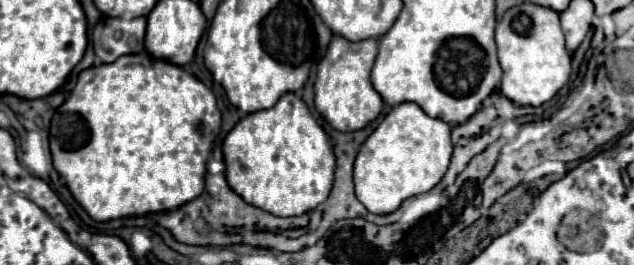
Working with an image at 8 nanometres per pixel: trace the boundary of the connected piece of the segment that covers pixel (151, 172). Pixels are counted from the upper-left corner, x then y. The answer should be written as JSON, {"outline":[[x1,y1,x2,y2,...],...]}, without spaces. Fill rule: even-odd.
{"outline":[[148,53,122,55,114,63,84,69,70,97,56,109,50,125,54,167,64,177,74,199,94,221,176,209,198,197,204,189,206,157,212,139,200,125,202,117,214,111,214,93,182,67]]}

